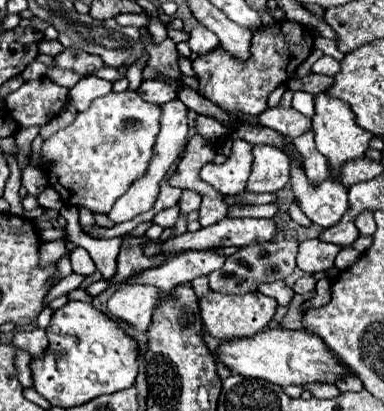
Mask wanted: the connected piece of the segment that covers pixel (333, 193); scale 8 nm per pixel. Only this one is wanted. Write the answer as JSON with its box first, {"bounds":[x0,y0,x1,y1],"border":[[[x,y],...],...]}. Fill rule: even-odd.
{"bounds":[290,157,350,229],"border":[[[290,157],[290,159],[292,159],[294,197],[300,201],[304,215],[312,223],[316,223],[324,229],[336,225],[342,219],[342,215],[350,209],[348,189],[334,181],[324,181],[324,183],[312,187],[304,169],[296,165],[294,157]]]}

